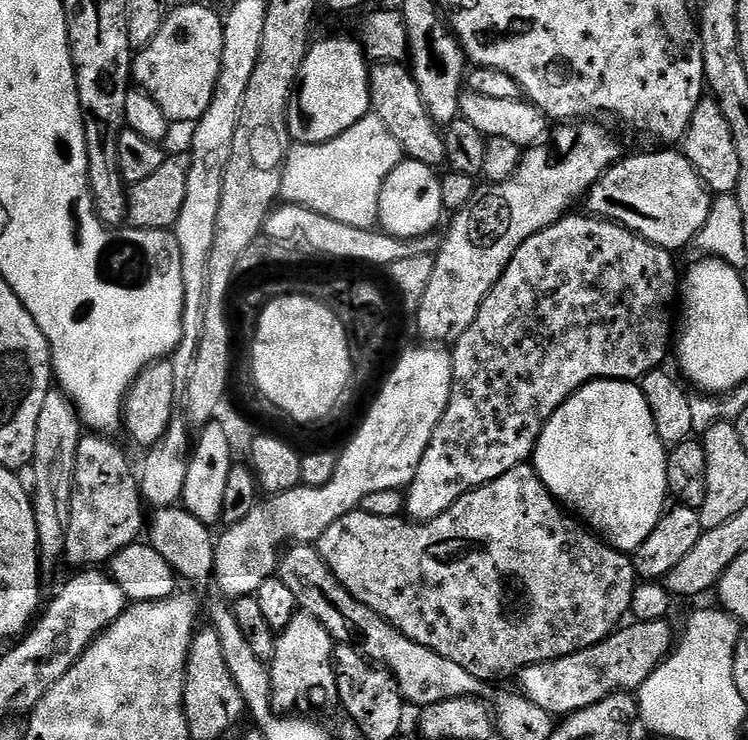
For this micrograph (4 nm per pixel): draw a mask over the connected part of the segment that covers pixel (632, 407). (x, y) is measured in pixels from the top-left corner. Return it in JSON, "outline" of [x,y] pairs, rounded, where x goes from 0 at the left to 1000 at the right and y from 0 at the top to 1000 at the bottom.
{"outline":[[[790,514],[786,519],[779,519],[729,570],[725,586],[717,599],[717,608],[711,612],[709,626],[715,632],[719,646],[725,646],[730,662],[735,662],[735,668],[742,676],[747,676],[755,688],[763,689],[766,693],[775,692],[770,693],[774,701],[783,705],[785,712],[793,720],[806,726],[817,739],[829,746],[844,749],[853,743],[853,738],[858,738],[858,732],[864,732],[865,724],[869,723],[869,716],[874,716],[874,711],[880,711],[880,700],[885,700],[889,685],[894,680],[893,647],[890,646],[893,612],[894,607],[885,597],[885,592],[880,592],[880,581],[874,581],[874,559],[869,559],[869,549],[864,549],[864,532],[858,532],[854,518],[844,514]]]}

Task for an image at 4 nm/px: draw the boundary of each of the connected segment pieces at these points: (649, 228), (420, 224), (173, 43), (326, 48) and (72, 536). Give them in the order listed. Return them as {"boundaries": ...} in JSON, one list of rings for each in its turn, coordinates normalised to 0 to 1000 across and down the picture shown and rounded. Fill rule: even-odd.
{"boundaries":[[[[888,200],[882,204],[885,205],[836,209],[807,232],[805,241],[786,259],[781,276],[786,278],[785,285],[790,291],[806,297],[818,297],[844,314],[853,315],[856,320],[864,322],[881,335],[906,341],[906,336],[920,330],[922,332],[939,305],[944,303],[952,282],[953,266],[910,204],[901,200]]],[[[536,215],[535,222],[527,224],[527,230],[521,230],[521,235],[511,251],[511,262],[505,268],[507,307],[512,312],[520,314],[523,319],[553,322],[567,319],[571,314],[583,314],[587,309],[588,296],[595,296],[595,292],[596,288],[591,278],[591,251],[584,228],[559,216]]],[[[246,5],[231,16],[229,12],[221,20],[217,41],[206,46],[206,57],[180,72],[176,107],[217,143],[225,164],[255,169],[275,154],[297,95],[298,50],[295,18],[273,5]]],[[[444,49],[413,64],[401,96],[398,123],[385,145],[385,174],[397,195],[429,195],[452,186],[497,145],[492,103],[495,82],[480,53]]],[[[108,588],[99,641],[94,711],[86,745],[90,761],[96,761],[102,770],[123,770],[130,765],[143,764],[163,742],[183,734],[195,714],[195,692],[193,697],[191,685],[194,686],[187,668],[187,651],[179,632],[176,638],[176,627],[171,623],[170,614],[143,588]]]]}

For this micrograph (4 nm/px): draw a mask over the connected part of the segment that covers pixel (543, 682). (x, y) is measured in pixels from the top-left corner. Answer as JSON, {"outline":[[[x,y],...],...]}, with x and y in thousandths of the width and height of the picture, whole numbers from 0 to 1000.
{"outline":[[[892,836],[874,841],[850,838],[845,845],[830,846],[805,868],[783,878],[773,878],[745,892],[731,892],[703,900],[693,911],[695,939],[709,943],[714,954],[725,954],[741,970],[753,970],[824,935],[844,936],[869,916],[878,900],[901,876],[901,854]]]}

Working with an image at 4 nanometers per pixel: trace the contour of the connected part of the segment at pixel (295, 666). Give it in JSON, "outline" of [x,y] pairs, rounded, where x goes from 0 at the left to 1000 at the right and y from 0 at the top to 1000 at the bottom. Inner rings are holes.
{"outline":[[[397,826],[396,834],[370,858],[366,889],[358,897],[365,962],[390,965],[401,950],[417,957],[448,958],[453,953],[452,922],[444,899],[445,874],[447,866],[436,846],[425,835]]]}

